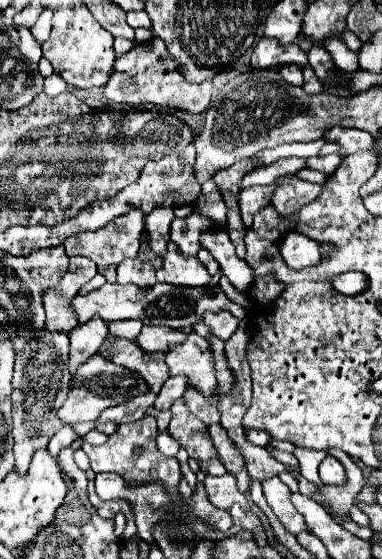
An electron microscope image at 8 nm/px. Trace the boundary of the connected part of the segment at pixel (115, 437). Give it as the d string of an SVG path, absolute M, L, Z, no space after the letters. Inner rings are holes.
M145 416L137 422L121 424L117 428L117 432L111 434L105 444L101 444L101 446L83 444L83 450L89 456L93 472L117 472L119 476L123 476L127 480L127 484L135 484L135 486L161 482L163 488L167 488L167 492L171 492L171 496L175 496L175 500L179 500L177 506L183 508L183 496L179 492L179 482L181 482L183 476L181 476L181 470L179 470L179 462L177 462L177 458L163 456L159 452L157 444L155 444L155 438L157 438L155 418ZM137 448L141 450L141 454L135 454Z

